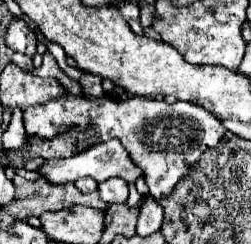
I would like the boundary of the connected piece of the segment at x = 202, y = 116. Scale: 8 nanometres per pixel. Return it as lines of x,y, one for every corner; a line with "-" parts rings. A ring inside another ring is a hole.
66,92
66,98
54,98
42,106
30,106
24,110
24,128
28,138
52,140
68,134
76,126
76,152
84,152
92,144
106,142
108,138
118,138
134,164
144,170
144,178
154,200
160,200
158,196
168,194
178,180
188,176
190,170
200,162
206,146
218,146
226,134
226,128
218,116
196,104
180,100
176,104
166,104
164,100
140,96
118,98
114,94
102,94
100,98
88,98
86,94
74,96
-
90,128
96,132
94,142
90,142

